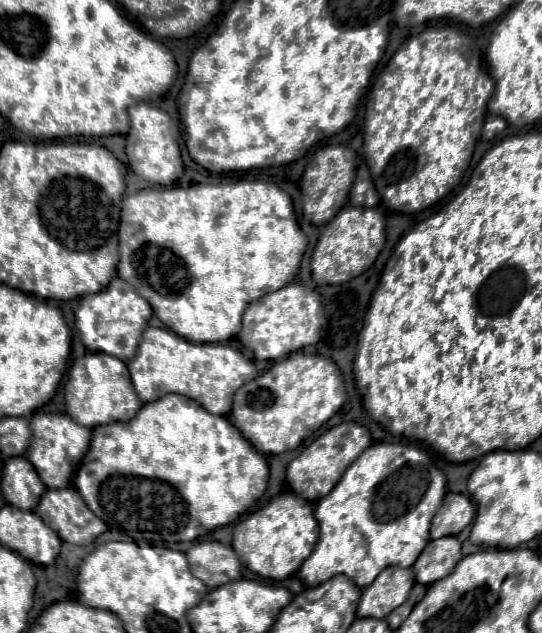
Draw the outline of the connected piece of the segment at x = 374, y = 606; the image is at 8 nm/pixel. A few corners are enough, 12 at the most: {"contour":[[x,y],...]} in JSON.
{"contour":[[388,567],[362,589],[358,617],[388,617],[414,585],[412,569]]}

